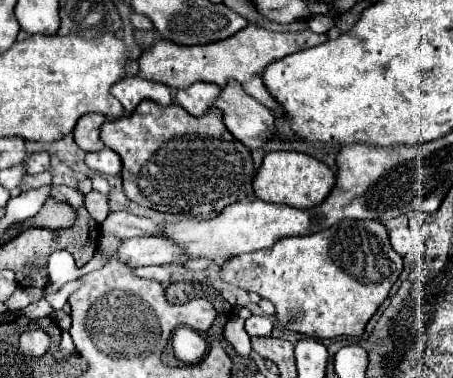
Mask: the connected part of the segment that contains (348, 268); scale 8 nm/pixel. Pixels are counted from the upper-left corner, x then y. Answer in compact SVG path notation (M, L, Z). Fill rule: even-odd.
M343 219L341 223L335 223L333 227L321 233L313 233L309 237L301 235L301 237L279 239L269 249L227 259L221 265L221 279L245 291L253 291L259 297L269 299L275 305L275 315L285 329L315 339L333 339L341 335L349 335L349 337L363 335L367 321L387 299L401 269L403 269L403 259L393 251L389 243L389 233L383 223L373 219L371 221Z

